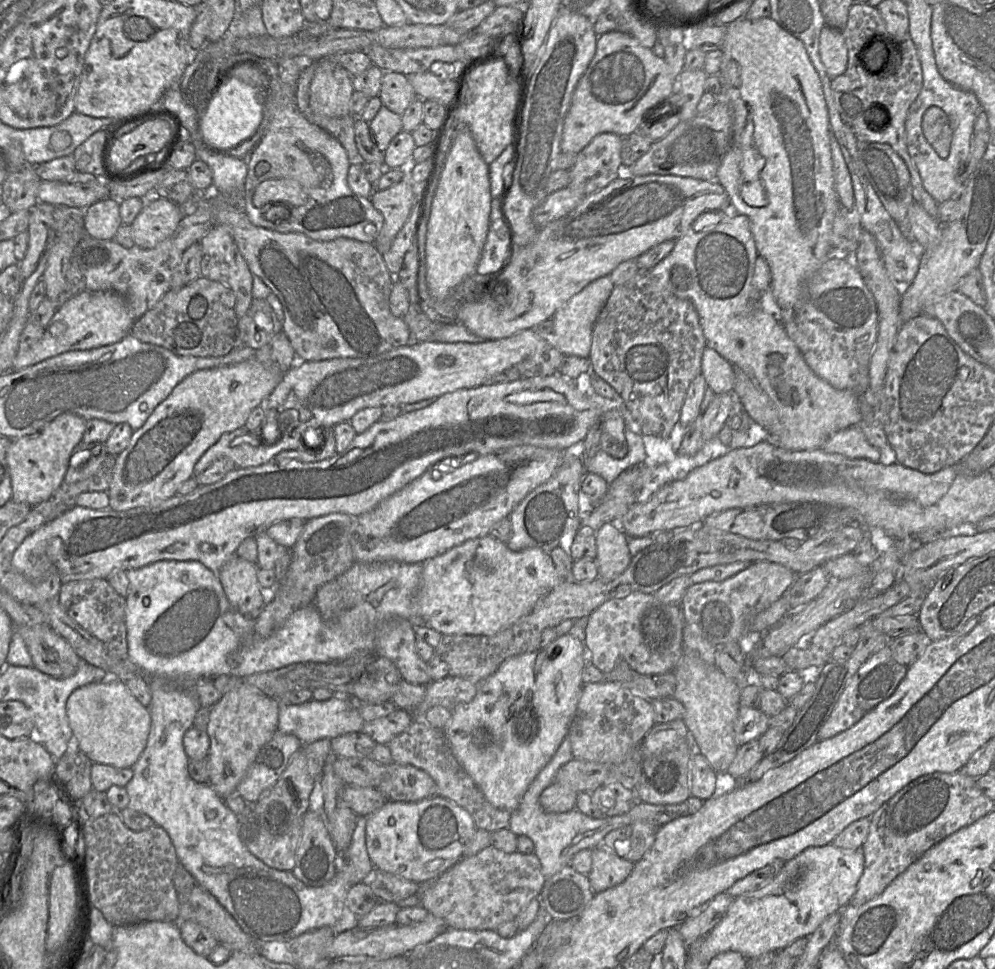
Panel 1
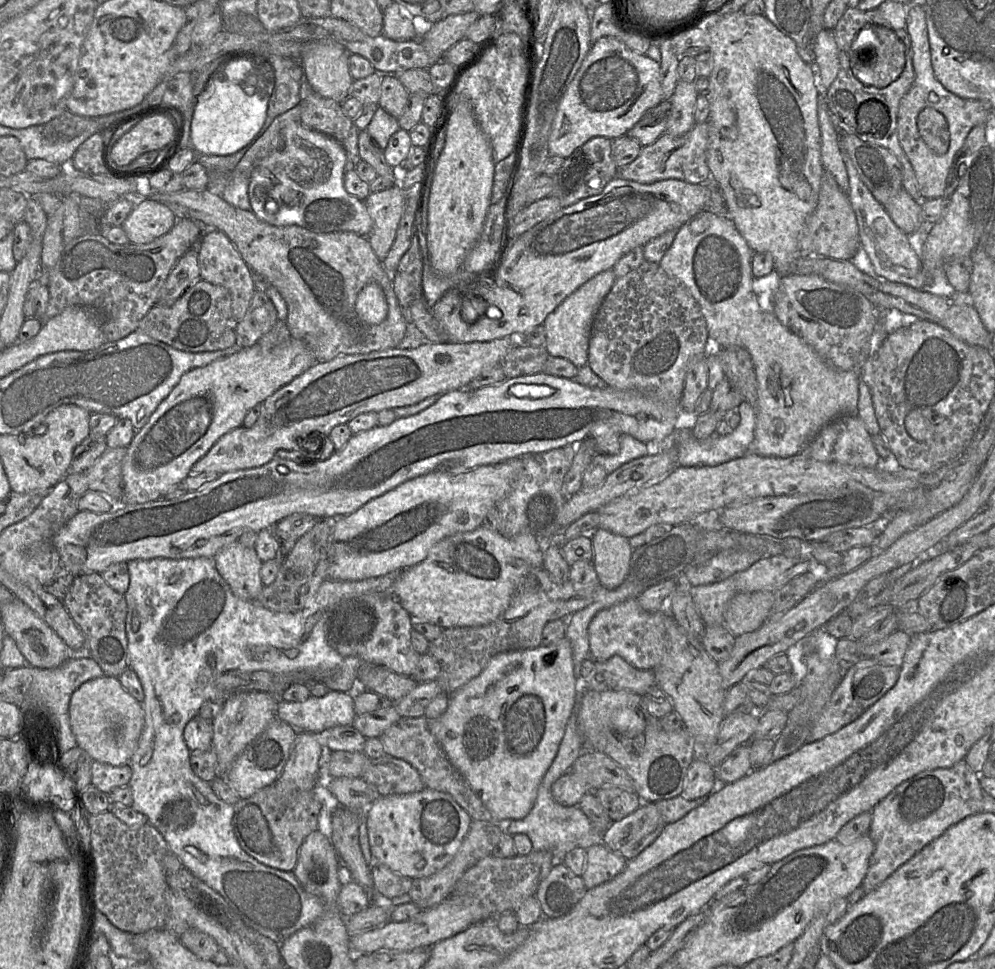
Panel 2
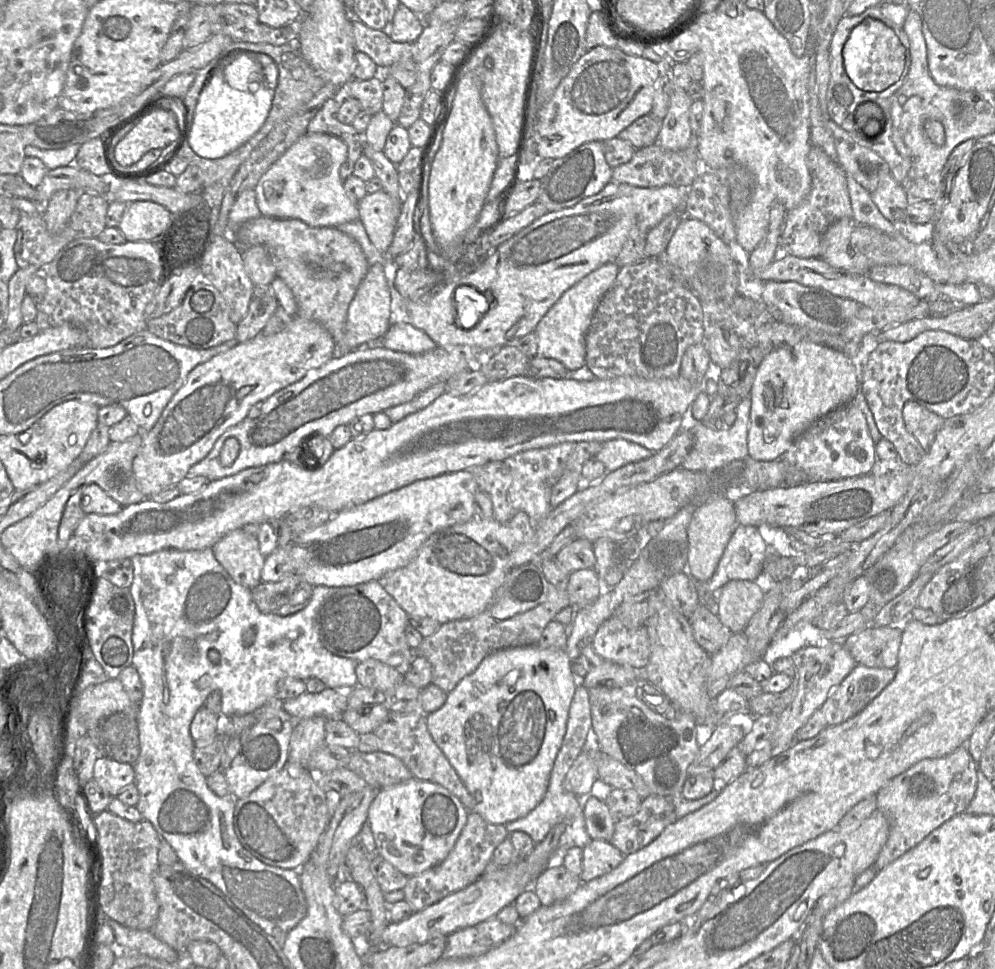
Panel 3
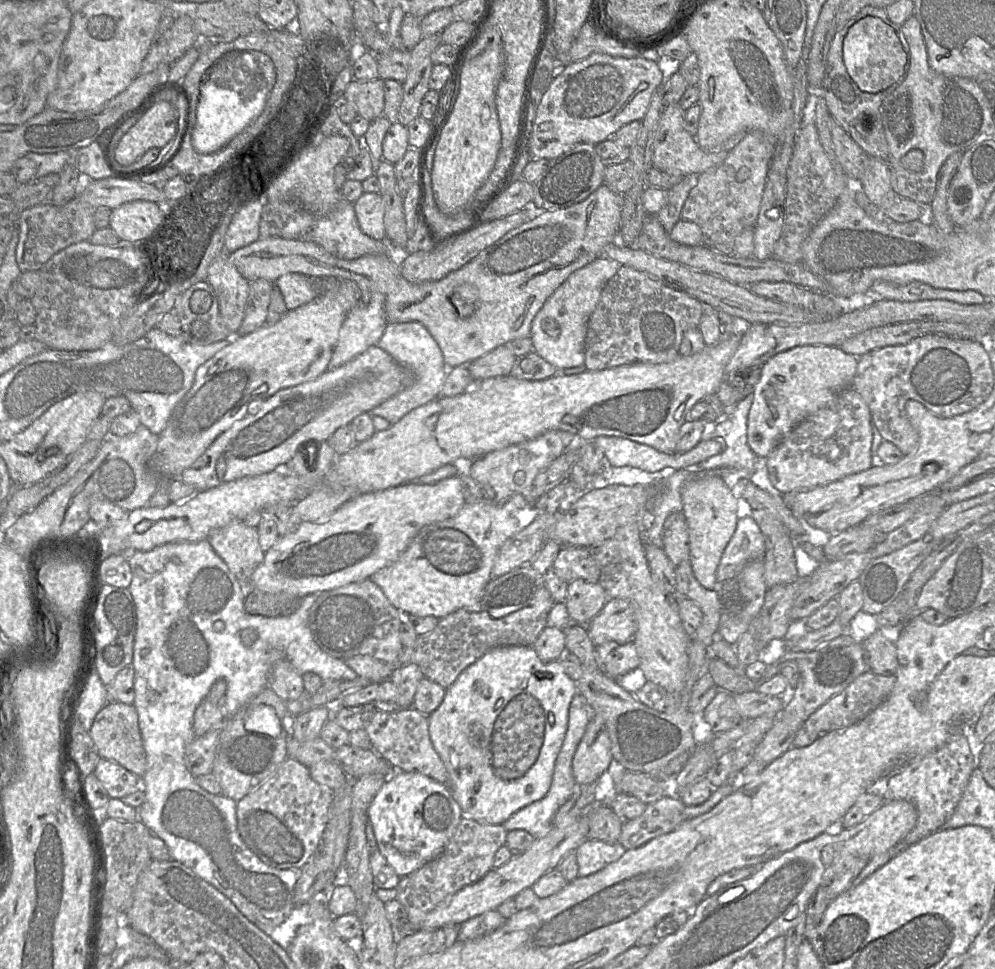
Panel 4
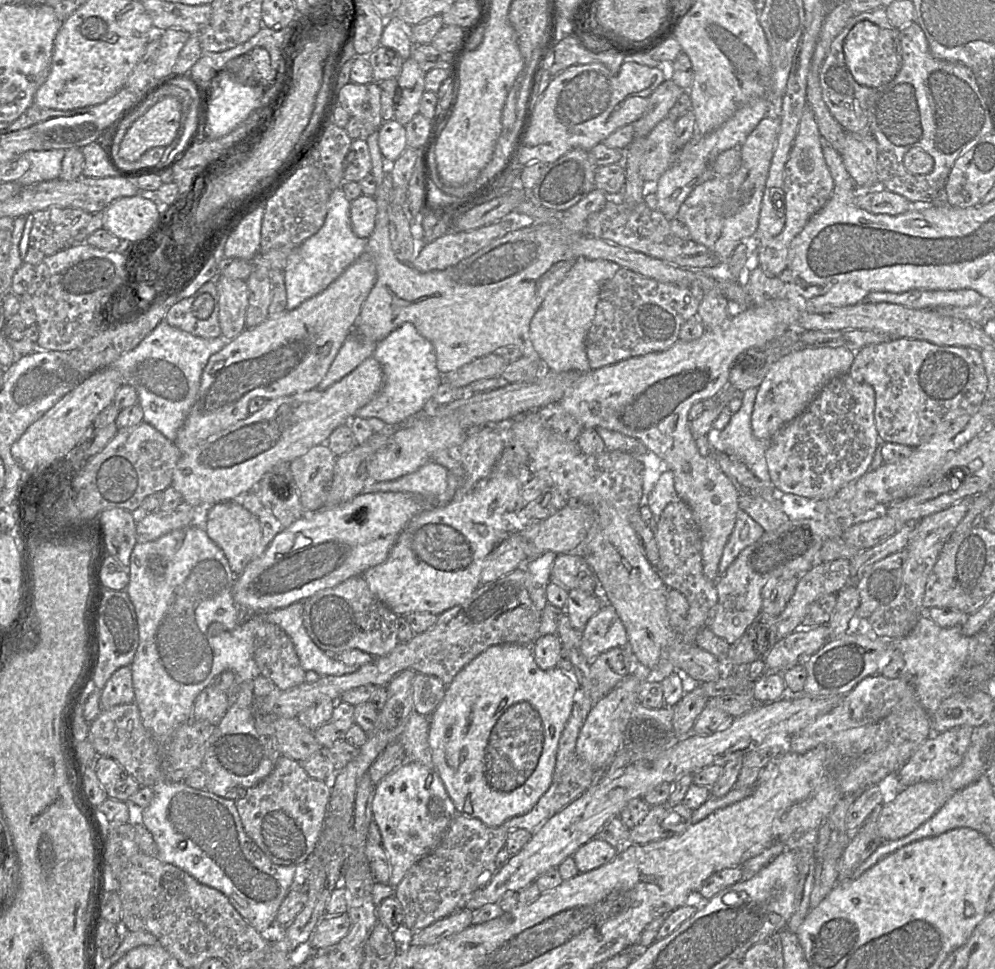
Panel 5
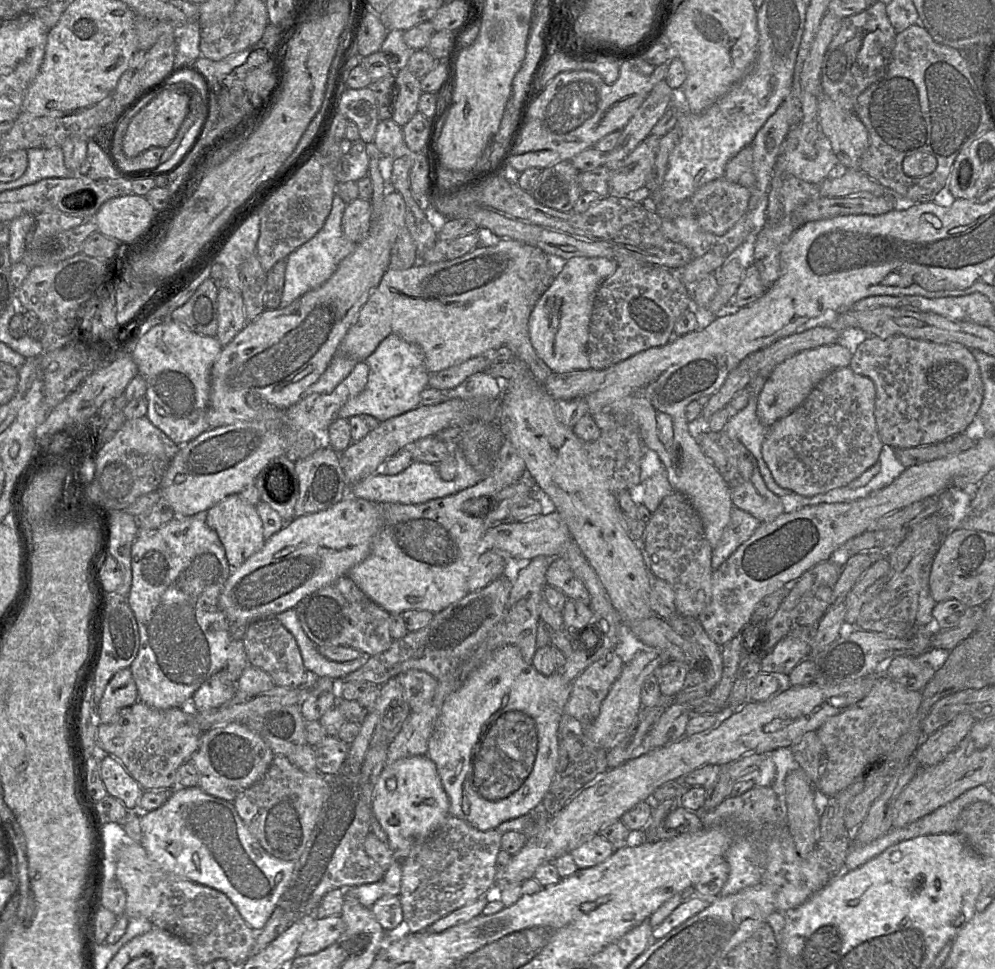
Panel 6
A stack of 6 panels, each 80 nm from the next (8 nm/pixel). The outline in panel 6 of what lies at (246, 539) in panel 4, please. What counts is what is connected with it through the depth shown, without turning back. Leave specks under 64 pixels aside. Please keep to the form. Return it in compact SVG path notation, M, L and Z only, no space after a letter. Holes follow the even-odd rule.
M239 494L229 495L209 508L206 513L206 523L217 533L231 568L238 568L265 544L263 523L256 506L241 498Z

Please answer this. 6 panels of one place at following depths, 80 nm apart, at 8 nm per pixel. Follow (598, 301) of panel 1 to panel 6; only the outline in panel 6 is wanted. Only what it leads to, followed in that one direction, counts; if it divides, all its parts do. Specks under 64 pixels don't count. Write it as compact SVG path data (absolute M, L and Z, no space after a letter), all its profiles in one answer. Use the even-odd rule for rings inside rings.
M573 257L553 279L534 306L529 320L530 341L540 359L555 373L591 368L587 340L597 290L619 264L606 257Z

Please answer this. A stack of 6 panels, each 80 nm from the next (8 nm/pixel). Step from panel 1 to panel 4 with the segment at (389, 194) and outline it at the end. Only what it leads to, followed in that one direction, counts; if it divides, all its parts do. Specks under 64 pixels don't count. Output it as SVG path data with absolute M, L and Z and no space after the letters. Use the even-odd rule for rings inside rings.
M363 193L354 202L360 229L375 240L386 240L385 203L380 193Z

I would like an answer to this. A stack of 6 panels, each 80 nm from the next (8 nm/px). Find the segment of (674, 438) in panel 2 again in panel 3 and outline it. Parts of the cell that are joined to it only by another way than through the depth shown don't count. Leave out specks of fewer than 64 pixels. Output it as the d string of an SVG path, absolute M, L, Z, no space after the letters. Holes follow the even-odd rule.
M751 397L741 400L736 407L736 419L726 429L717 430L703 423L703 418L697 420L692 416L692 409L689 407L683 415L680 429L691 431L694 443L690 452L684 458L680 467L690 471L714 472L723 466L737 460L748 458L748 430L750 423Z

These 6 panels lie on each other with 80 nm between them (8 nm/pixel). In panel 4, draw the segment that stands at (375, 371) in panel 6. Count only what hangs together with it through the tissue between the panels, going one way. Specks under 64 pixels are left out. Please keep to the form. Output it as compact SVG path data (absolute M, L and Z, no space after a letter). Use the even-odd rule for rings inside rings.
M419 322L388 323L377 345L390 354L408 372L411 379L399 393L382 402L368 413L372 416L383 417L390 424L394 424L413 409L440 396L448 368L444 363L437 342L424 325Z

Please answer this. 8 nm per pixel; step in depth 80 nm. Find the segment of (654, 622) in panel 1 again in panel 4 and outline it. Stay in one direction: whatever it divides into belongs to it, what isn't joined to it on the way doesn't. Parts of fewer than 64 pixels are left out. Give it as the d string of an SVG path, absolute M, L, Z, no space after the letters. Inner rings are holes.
M633 641L625 644L604 642L596 646L595 659L598 669L614 680L632 669L639 668L640 664Z

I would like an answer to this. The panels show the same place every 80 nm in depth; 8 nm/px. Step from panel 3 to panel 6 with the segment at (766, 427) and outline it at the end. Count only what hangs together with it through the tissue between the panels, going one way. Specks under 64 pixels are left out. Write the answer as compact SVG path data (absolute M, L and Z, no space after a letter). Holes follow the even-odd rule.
M836 342L802 351L776 365L758 395L756 413L760 422L770 428L776 421L792 412L829 372L849 366L852 355L850 350Z

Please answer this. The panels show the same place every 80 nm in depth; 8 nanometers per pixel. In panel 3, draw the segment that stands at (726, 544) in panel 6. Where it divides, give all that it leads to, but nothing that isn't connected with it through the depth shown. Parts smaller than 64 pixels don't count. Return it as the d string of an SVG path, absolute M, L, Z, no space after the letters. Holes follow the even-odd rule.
M737 524L713 576L706 581L695 581L696 589L699 594L706 594L731 580L763 580L768 557L769 548L758 527Z

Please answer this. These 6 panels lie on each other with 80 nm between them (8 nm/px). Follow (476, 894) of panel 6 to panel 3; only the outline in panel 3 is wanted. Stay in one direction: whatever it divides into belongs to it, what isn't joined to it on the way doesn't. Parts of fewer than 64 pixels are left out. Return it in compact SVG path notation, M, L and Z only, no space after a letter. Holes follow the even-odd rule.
M468 812L467 821L448 856L438 865L408 877L403 888L404 901L416 913L474 883L491 862L496 847L508 835L505 825L489 823L475 812Z

